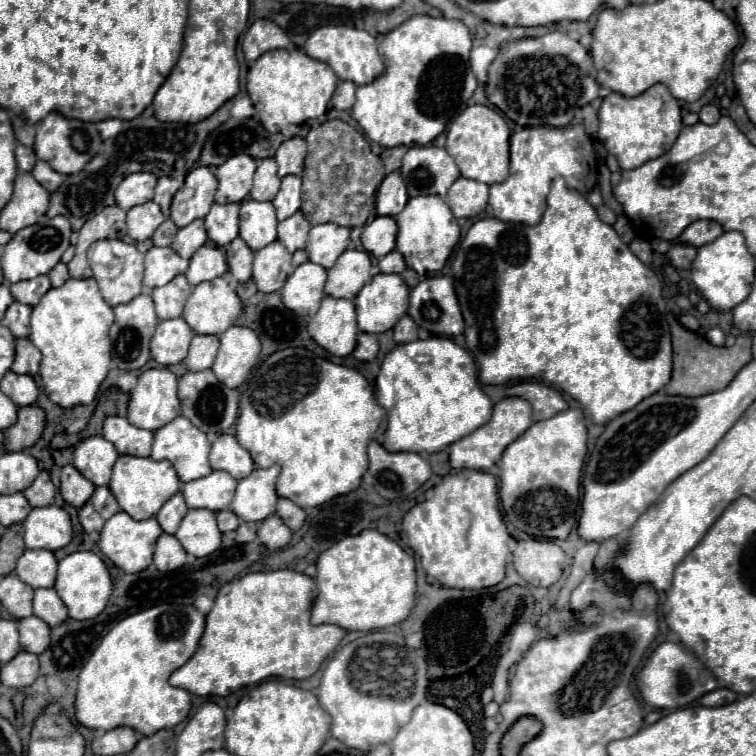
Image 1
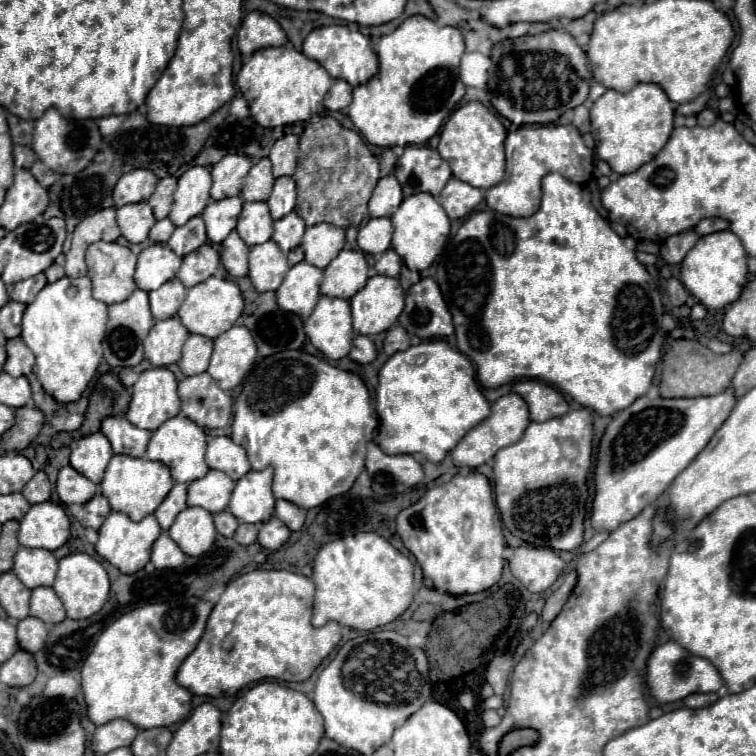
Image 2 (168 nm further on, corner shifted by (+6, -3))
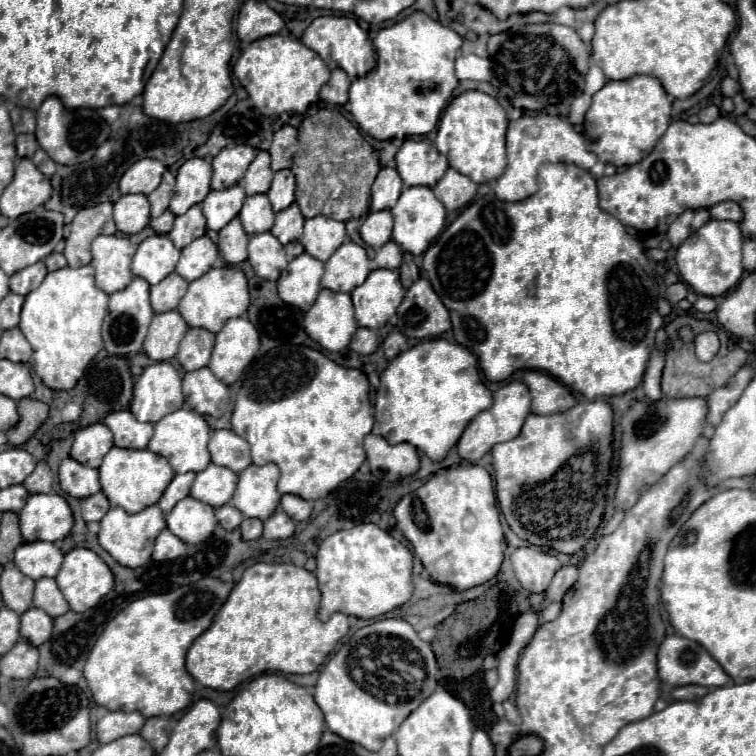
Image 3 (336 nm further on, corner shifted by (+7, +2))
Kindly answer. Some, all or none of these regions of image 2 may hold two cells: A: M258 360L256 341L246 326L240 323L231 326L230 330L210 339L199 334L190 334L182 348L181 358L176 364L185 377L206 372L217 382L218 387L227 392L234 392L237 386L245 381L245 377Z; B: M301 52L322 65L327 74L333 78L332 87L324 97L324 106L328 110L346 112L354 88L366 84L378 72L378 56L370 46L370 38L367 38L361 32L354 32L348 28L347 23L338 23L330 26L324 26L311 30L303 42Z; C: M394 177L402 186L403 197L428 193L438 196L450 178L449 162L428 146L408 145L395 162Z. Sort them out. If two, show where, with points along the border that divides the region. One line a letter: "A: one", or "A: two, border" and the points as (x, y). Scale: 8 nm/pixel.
A: two, border (213, 339), (212, 351), (206, 371)
B: two, border (333, 79), (338, 78), (346, 81), (351, 86), (352, 95)
C: one

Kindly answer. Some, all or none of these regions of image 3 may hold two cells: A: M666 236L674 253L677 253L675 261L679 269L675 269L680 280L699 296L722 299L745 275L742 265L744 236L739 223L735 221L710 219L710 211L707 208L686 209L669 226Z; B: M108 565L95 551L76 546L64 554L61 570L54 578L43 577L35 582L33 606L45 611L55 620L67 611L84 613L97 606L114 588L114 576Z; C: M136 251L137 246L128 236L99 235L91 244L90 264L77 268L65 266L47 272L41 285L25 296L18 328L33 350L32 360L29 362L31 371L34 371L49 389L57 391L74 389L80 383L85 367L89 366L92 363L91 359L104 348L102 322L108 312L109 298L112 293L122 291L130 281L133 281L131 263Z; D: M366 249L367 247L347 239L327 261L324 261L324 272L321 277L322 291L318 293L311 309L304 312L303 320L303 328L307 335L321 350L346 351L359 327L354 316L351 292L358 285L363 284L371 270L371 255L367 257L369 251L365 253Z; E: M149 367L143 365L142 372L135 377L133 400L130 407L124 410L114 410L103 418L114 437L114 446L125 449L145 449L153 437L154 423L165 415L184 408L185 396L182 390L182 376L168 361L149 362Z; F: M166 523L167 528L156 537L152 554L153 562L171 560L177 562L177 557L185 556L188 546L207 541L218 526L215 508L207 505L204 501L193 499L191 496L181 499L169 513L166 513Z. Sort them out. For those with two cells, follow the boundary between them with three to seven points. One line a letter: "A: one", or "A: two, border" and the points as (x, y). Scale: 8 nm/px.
A: two, border (709, 217), (678, 247), (673, 249)
B: two, border (54, 577), (61, 593), (70, 609)
C: two, border (90, 263), (95, 270), (94, 282), (109, 296)
D: two, border (322, 288), (344, 291), (350, 294)
E: two, border (127, 409), (138, 420), (153, 424)
F: two, border (166, 528), (177, 536), (188, 545)

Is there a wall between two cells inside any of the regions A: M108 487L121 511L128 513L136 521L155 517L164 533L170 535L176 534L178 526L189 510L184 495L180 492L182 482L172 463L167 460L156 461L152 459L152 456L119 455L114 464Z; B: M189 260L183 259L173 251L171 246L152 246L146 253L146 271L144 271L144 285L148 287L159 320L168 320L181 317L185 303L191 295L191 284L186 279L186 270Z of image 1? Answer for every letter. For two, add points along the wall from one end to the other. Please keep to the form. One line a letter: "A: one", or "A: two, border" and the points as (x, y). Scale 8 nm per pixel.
A: two, border (179, 491), (155, 513), (155, 516)
B: two, border (184, 274), (177, 274), (169, 282), (161, 286), (155, 286), (150, 291)

